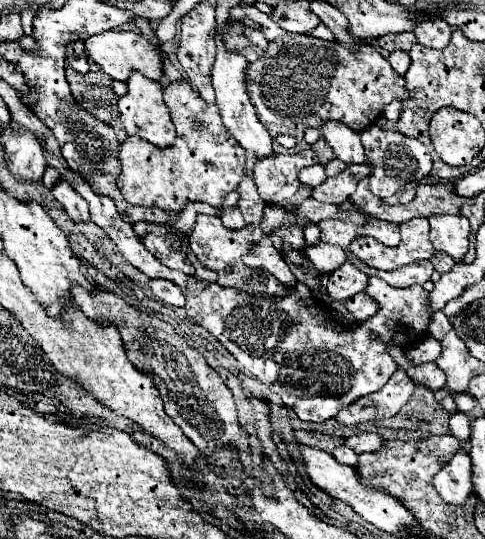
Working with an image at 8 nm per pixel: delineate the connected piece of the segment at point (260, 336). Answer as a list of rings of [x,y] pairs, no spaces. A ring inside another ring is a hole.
[[[46,157],[46,163],[60,171],[64,179],[88,201],[90,217],[96,225],[106,229],[110,239],[122,251],[122,255],[146,273],[150,279],[168,279],[176,283],[186,295],[186,311],[188,315],[208,329],[240,363],[240,367],[268,385],[274,393],[278,393],[286,407],[294,409],[298,419],[302,421],[326,421],[336,417],[340,409],[352,405],[352,401],[378,391],[390,375],[398,369],[390,355],[390,347],[410,347],[416,337],[422,337],[432,319],[430,295],[422,287],[398,289],[390,287],[386,281],[378,277],[368,277],[366,293],[378,301],[380,311],[364,323],[342,323],[332,313],[326,315],[326,321],[332,321],[336,329],[328,329],[322,325],[318,317],[314,317],[314,309],[310,309],[310,301],[318,301],[314,297],[302,299],[296,291],[296,277],[290,267],[284,263],[282,255],[276,251],[272,239],[264,235],[256,241],[250,251],[243,255],[243,261],[252,268],[261,268],[272,273],[282,285],[288,289],[288,295],[280,297],[258,297],[240,293],[232,287],[222,287],[218,283],[200,281],[192,275],[184,275],[182,271],[172,271],[144,247],[144,243],[136,237],[132,225],[118,217],[116,203],[110,197],[98,195],[90,189],[90,185],[68,165],[56,157]],[[263,259],[265,260],[263,263]]]

